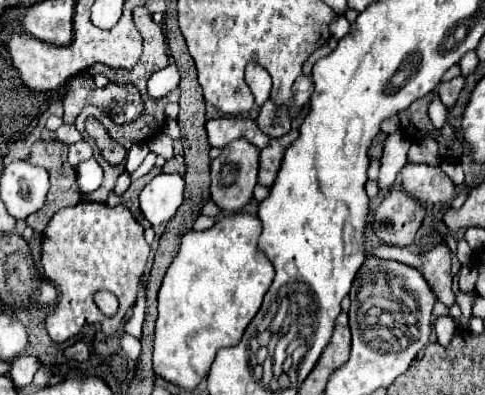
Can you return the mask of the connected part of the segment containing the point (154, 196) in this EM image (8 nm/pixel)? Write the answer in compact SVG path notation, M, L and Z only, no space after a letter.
M167 173L157 175L143 187L139 195L141 211L151 221L151 225L165 223L175 215L183 201L183 187L185 181L181 175Z

